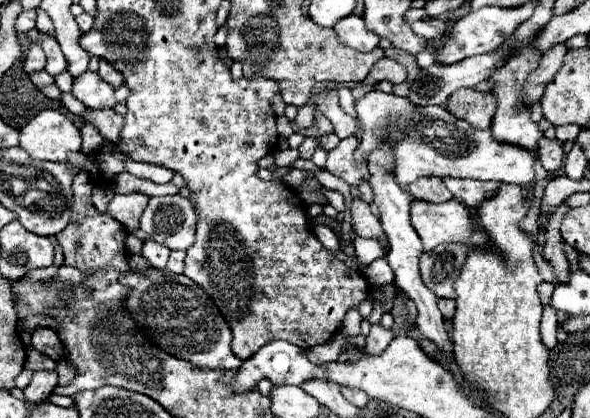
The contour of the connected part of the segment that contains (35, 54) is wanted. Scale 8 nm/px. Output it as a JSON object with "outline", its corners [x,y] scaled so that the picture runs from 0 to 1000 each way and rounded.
{"outline":[[[66,77],[64,100],[51,105],[51,120],[47,120],[47,134],[41,144],[41,172],[44,177],[54,177],[61,167],[71,167],[78,156],[78,134],[71,124],[71,100],[78,89],[85,84]]]}

